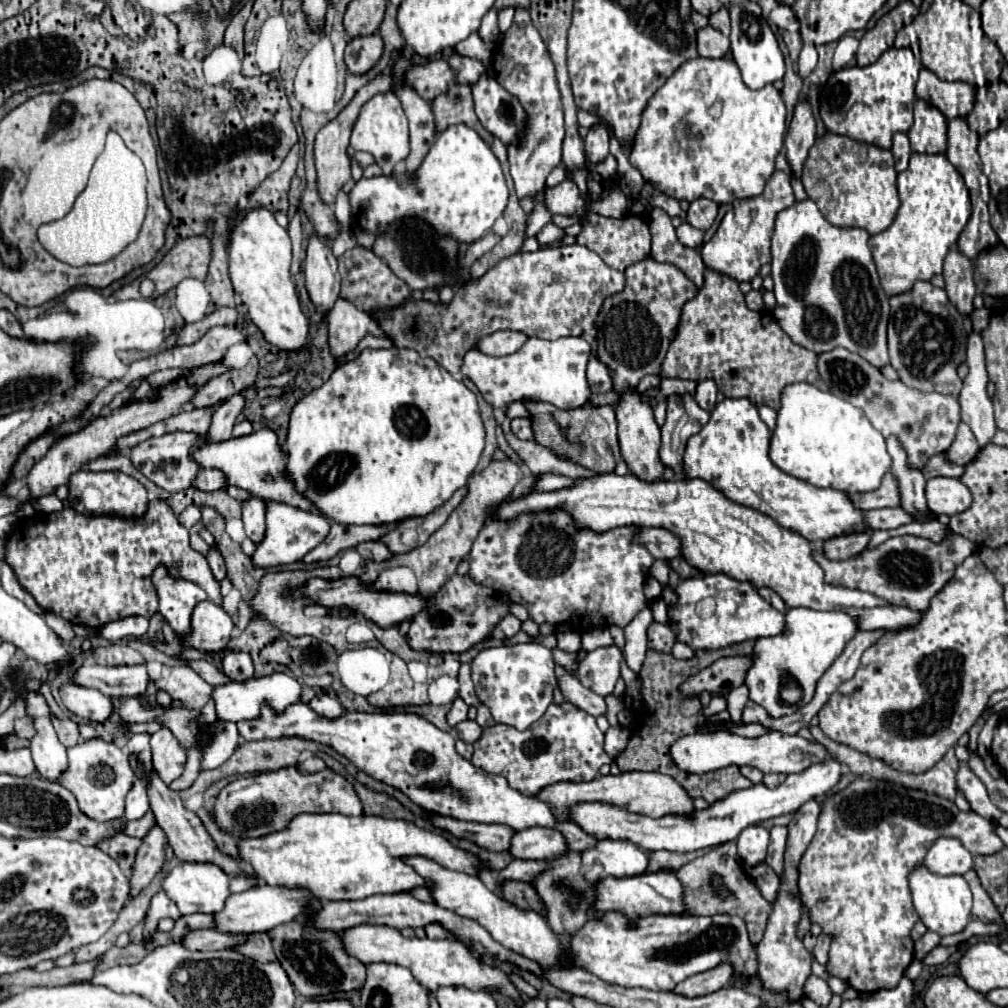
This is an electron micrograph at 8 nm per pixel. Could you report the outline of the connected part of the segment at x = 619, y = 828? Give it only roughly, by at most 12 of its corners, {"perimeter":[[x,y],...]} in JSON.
{"perimeter":[[835,758],[735,790],[705,810],[647,818],[583,804],[571,822],[599,840],[695,852],[797,812],[841,778]]}

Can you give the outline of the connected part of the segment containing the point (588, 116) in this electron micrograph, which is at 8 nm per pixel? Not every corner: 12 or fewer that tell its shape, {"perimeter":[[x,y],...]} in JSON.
{"perimeter":[[579,110],[579,126],[591,128],[597,122],[603,122],[601,116]]}

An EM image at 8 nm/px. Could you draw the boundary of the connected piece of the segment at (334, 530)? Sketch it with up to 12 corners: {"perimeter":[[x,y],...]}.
{"perimeter":[[331,526],[331,534],[303,556],[305,564],[327,562],[339,550],[379,540],[391,526]]}

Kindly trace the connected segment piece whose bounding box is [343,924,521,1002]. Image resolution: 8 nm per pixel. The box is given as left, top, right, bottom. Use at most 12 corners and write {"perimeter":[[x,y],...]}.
{"perimeter":[[391,926],[343,930],[363,964],[409,968],[433,992],[463,986],[515,1002],[503,968],[455,940],[405,938]]}

